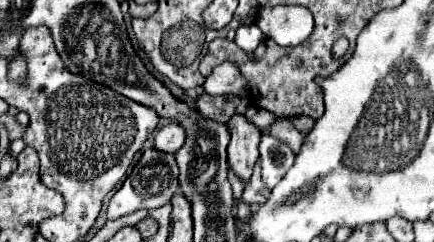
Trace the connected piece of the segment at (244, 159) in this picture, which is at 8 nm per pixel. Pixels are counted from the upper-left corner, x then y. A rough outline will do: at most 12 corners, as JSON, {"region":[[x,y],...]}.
{"region":[[243,113],[227,121],[229,167],[249,181],[263,131]]}

